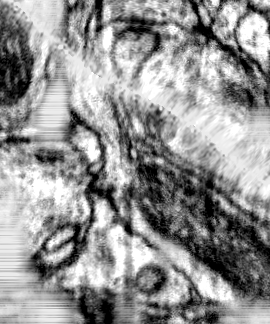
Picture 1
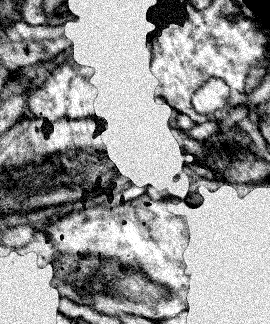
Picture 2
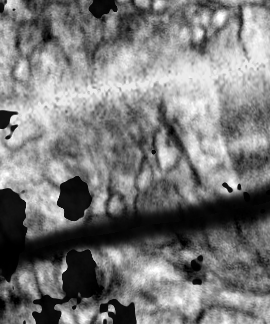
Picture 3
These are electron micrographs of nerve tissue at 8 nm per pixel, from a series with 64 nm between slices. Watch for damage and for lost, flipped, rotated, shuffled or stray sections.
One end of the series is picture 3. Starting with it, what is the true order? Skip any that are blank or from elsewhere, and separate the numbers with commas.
3, 2, 1

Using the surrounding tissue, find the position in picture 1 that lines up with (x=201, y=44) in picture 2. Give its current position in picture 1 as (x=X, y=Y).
(x=17, y=195)

